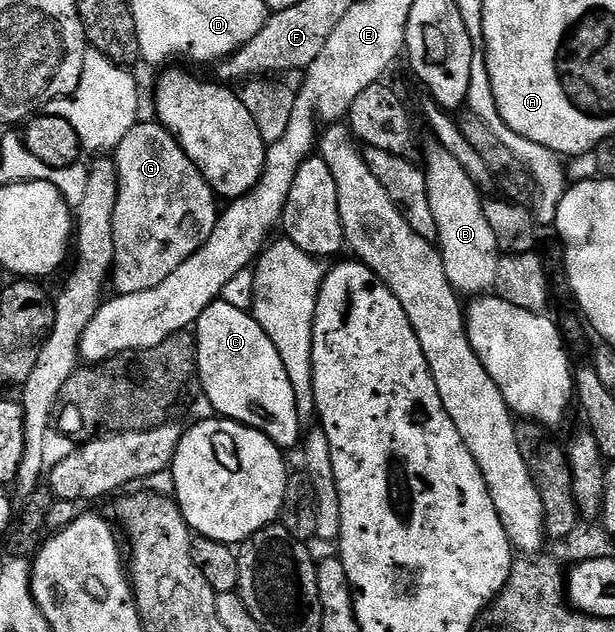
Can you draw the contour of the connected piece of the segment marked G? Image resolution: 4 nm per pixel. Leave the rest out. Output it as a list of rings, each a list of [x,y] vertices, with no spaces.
[[[157,121],[137,123],[128,137],[120,141],[112,158],[118,181],[114,209],[112,287],[119,295],[144,293],[144,289],[156,289],[164,277],[172,277],[172,273],[176,273],[176,269],[180,269],[180,265],[184,265],[184,261],[188,261],[188,257],[199,251],[208,237],[212,237],[212,229],[216,229],[220,214],[219,200],[173,133]]]

